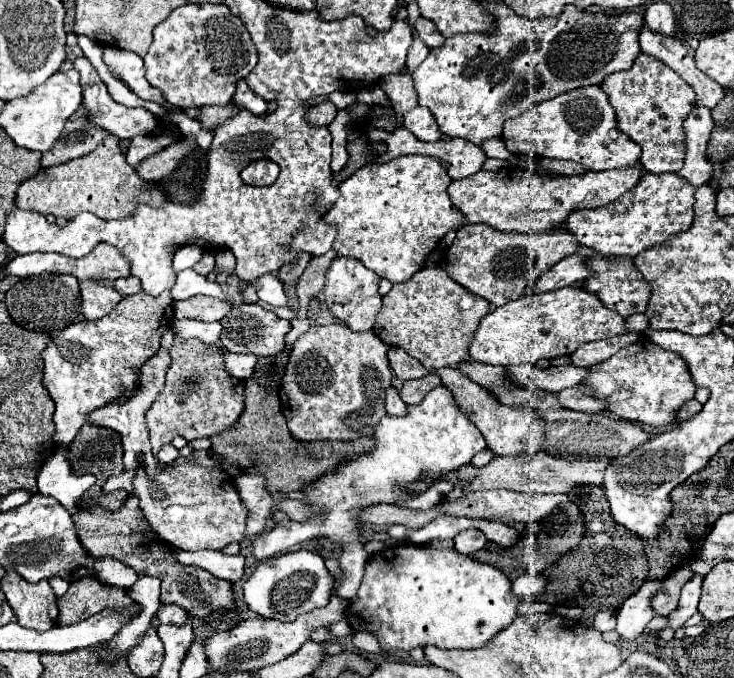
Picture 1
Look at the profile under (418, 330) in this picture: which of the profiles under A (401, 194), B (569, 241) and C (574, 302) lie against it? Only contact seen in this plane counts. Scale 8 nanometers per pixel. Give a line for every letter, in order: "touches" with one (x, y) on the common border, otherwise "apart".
A: touches (410, 278)
B: touches (462, 285)
C: touches (474, 332)

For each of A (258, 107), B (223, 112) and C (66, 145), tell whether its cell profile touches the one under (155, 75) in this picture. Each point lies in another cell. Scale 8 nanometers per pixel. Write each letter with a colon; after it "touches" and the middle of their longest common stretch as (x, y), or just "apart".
A: touches (235, 88)
B: touches (215, 105)
C: apart

